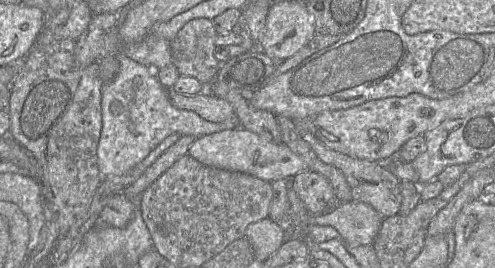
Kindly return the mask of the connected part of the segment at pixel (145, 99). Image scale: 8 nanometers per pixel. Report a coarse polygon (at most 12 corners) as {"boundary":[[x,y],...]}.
{"boundary":[[121,53],[102,86],[97,157],[126,173],[171,134],[241,127],[173,106],[151,67]]}

